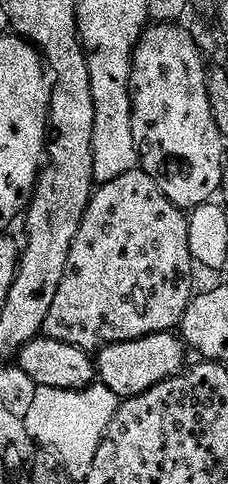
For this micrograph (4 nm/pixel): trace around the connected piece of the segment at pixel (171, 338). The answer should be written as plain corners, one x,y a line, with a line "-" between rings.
163,331
125,343
109,343
98,355
98,379
121,397
141,395
185,370
186,344
179,334

